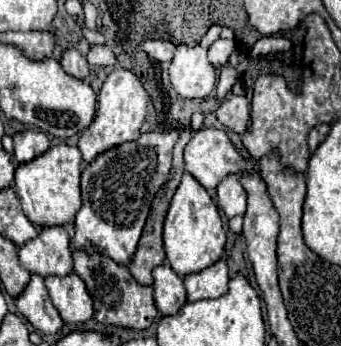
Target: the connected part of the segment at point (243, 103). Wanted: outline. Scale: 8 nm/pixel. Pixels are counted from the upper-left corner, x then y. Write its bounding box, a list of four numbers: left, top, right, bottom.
[216,94,250,134]

